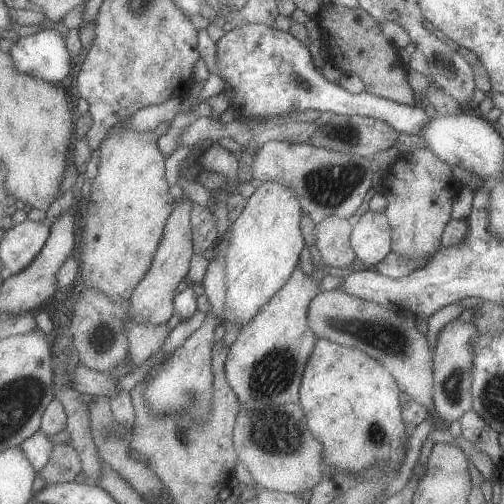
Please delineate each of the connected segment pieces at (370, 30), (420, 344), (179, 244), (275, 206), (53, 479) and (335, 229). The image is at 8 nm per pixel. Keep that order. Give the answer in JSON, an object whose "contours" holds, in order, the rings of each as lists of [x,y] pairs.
{"contours":[[[[340,5],[324,6],[319,14],[318,23],[330,47],[329,60],[340,71],[346,75],[358,75],[365,84],[365,90],[374,96],[414,107],[415,91],[406,79],[407,68],[398,49],[371,14],[360,6],[348,8]]],[[[338,289],[318,293],[310,302],[307,310],[307,321],[309,327],[317,337],[331,340],[333,343],[340,343],[347,347],[354,347],[362,350],[368,356],[381,362],[397,380],[400,390],[405,390],[408,398],[414,398],[416,404],[424,406],[432,412],[433,405],[433,352],[428,346],[426,334],[423,335],[416,328],[416,323],[409,318],[398,316],[394,311],[364,299],[356,298],[351,294]]],[[[189,197],[175,200],[173,211],[166,221],[164,234],[160,244],[154,253],[154,258],[146,273],[144,280],[137,286],[133,296],[129,298],[130,320],[137,323],[149,322],[155,325],[168,322],[175,308],[173,298],[176,296],[178,285],[187,279],[191,258],[193,255],[193,228],[191,223],[191,212],[194,201]]],[[[263,181],[247,199],[246,208],[230,226],[231,245],[225,257],[227,295],[223,322],[242,322],[240,329],[249,324],[261,306],[288,282],[305,247],[301,231],[304,212],[294,191],[282,183]]],[[[73,443],[57,444],[50,464],[41,472],[47,484],[71,483],[83,472],[83,460]]],[[[337,216],[326,217],[315,225],[316,246],[320,251],[324,265],[334,268],[350,266],[357,254],[351,245],[352,220]]]]}

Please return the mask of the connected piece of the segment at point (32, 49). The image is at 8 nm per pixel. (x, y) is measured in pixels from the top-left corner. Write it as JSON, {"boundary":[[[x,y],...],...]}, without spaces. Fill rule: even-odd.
{"boundary":[[[45,28],[19,38],[10,48],[17,67],[48,82],[62,82],[74,70],[69,39],[58,29]]]}

